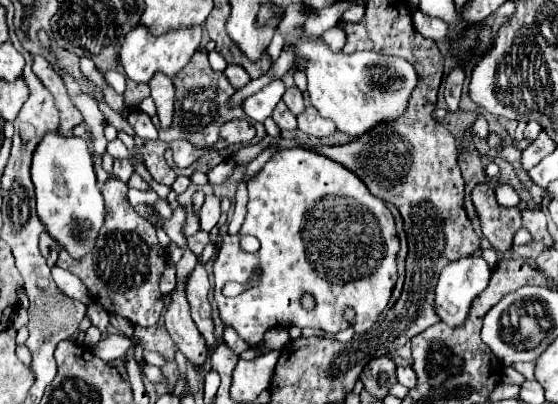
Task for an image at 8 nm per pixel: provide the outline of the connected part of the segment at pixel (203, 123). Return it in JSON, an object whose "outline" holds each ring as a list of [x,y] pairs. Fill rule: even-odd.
{"outline":[[[199,51],[191,57],[191,61],[175,75],[175,117],[171,129],[163,131],[159,129],[161,141],[173,141],[173,139],[189,139],[199,149],[209,147],[209,127],[219,127],[231,119],[247,119],[241,111],[241,107],[231,109],[227,105],[227,99],[233,95],[233,87],[225,79],[223,73],[215,73],[209,67],[207,53]]]}

